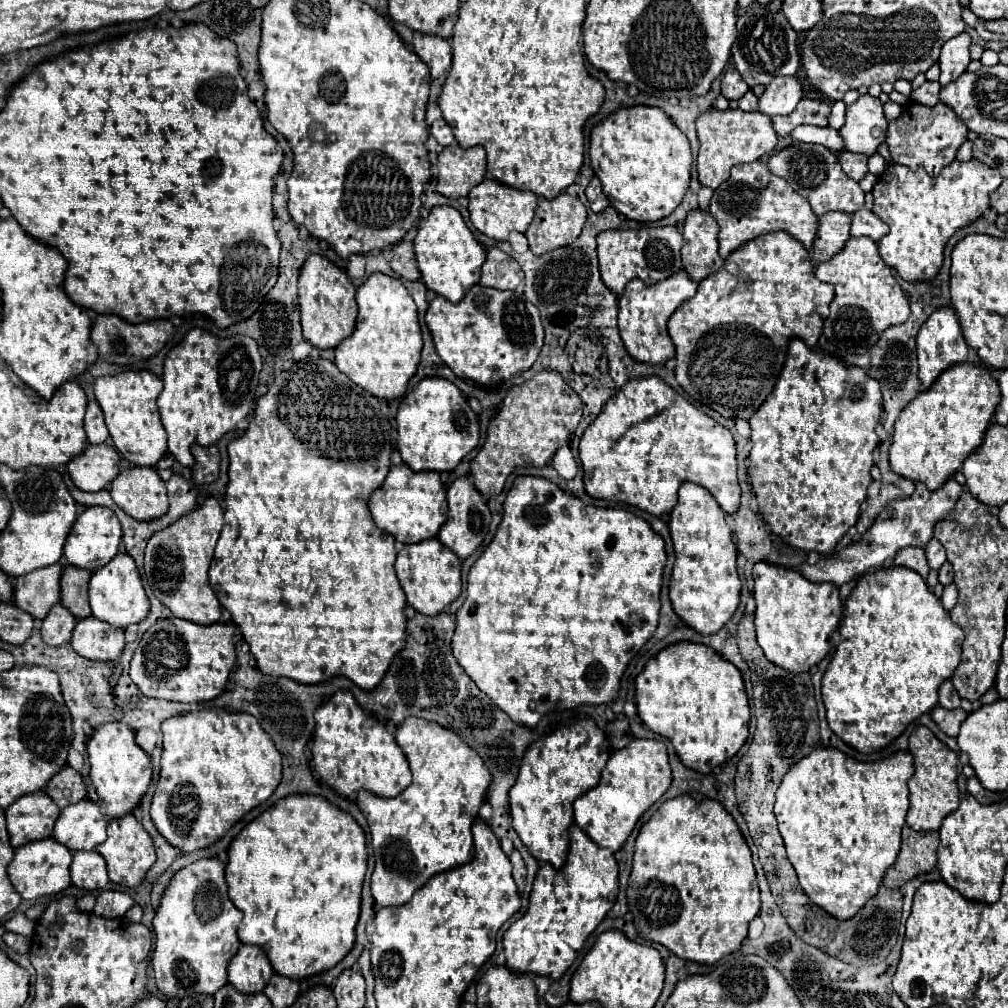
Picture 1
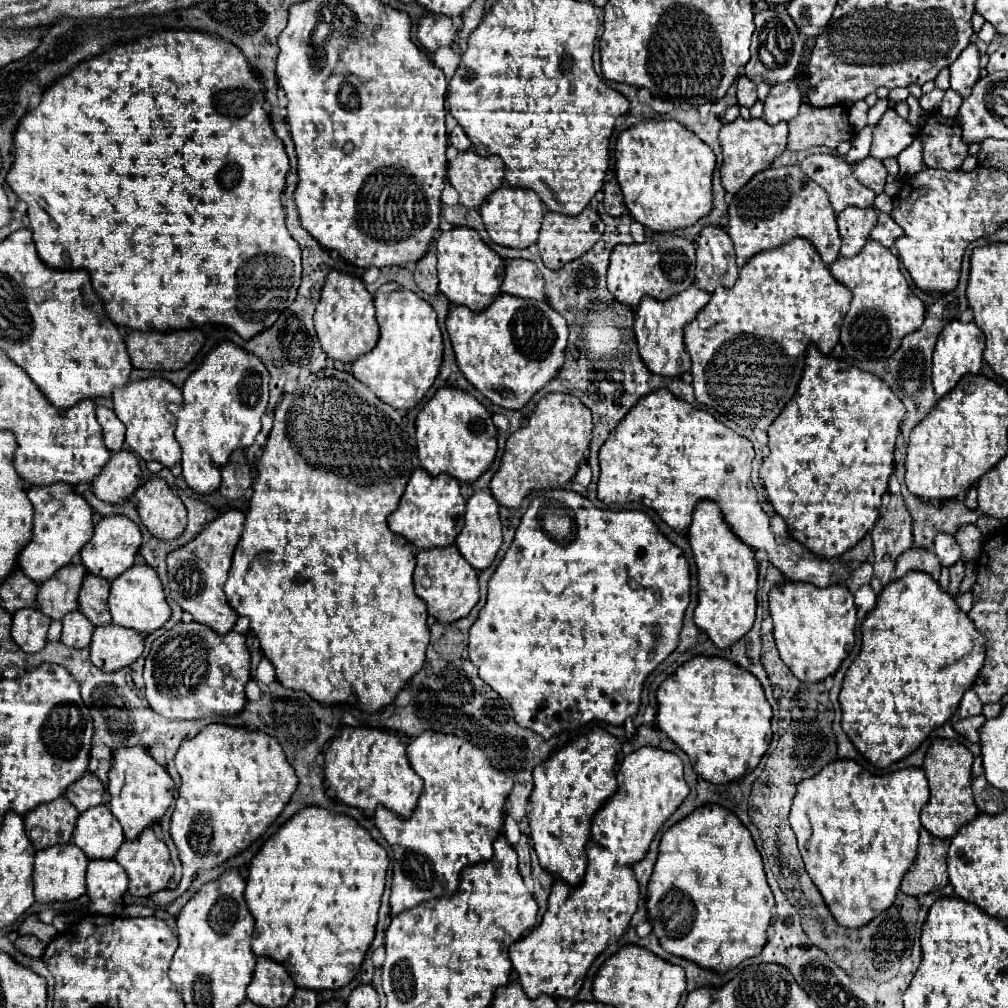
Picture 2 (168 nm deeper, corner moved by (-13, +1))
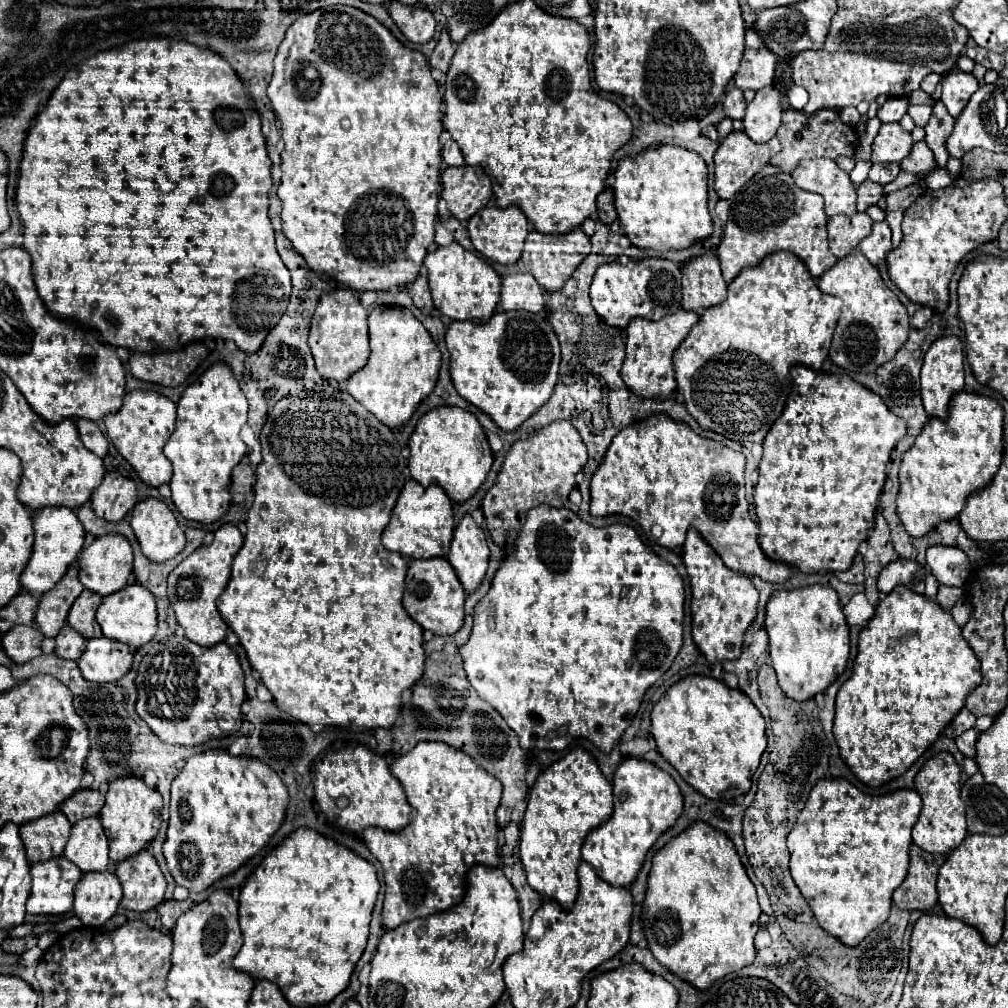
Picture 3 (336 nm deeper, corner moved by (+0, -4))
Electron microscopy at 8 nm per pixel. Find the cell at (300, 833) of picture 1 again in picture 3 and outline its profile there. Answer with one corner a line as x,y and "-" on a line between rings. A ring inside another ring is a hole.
308,827
292,831
262,859
240,889
238,915
244,945
234,957
234,967
248,971
254,979
276,983
292,1007
330,1003
346,989
354,965
366,947
378,887
376,867
352,849

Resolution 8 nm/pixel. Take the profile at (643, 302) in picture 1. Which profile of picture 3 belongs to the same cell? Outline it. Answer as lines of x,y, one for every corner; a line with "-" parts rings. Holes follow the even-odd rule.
678,309
672,315
666,315
660,321
648,321
636,317
626,327
626,359
622,367
624,383
640,397
668,397
676,389
674,369
672,369
672,353
680,345
680,341
688,335
694,323
698,323
698,315
694,311

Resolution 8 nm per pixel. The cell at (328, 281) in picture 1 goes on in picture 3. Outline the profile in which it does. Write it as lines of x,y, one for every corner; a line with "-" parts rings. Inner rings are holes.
336,289
330,293
322,293
310,323
310,337
308,337
316,369
322,377
346,381
346,377
350,377
354,371
366,365
366,359
370,355
366,317
368,311
360,305
358,293
354,289

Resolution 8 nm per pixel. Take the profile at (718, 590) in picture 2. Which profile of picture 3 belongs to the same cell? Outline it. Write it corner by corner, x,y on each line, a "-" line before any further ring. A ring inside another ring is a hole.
688,529
686,543
682,547
682,561
688,569
690,587
692,587
692,637
704,657
714,661
736,659
740,655
744,631
750,627
756,615
758,591
752,585
752,579
744,573
730,571
720,555
706,543
706,539
694,529

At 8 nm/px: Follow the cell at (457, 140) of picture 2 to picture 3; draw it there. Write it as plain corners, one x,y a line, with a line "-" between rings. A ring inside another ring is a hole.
452,139
444,141
444,145
442,145
442,159
444,159
446,165
454,165
454,167
462,167
462,165
464,165
460,147
458,147
456,141
452,141

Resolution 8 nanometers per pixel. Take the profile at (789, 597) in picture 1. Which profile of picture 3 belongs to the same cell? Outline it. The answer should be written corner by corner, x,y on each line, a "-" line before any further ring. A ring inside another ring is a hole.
828,585
774,591
766,605
766,631
772,667
786,695
804,701
824,691
846,667
850,653
848,623
836,591

